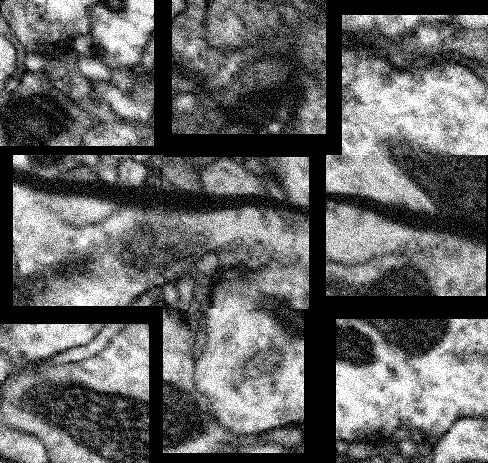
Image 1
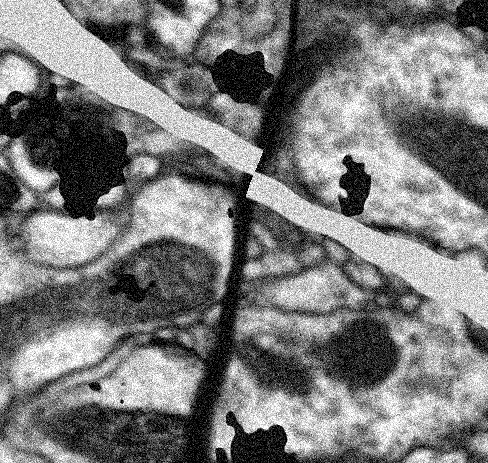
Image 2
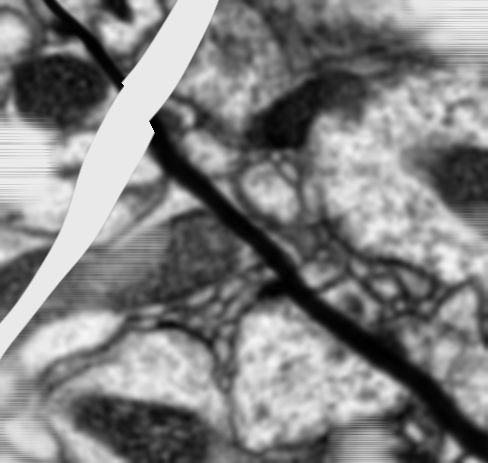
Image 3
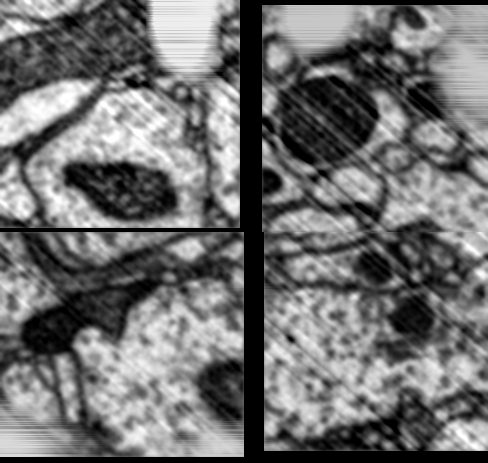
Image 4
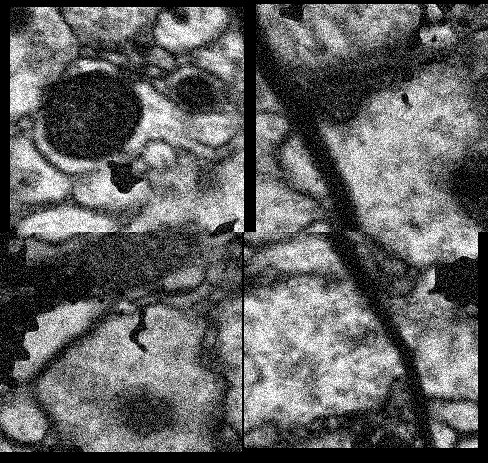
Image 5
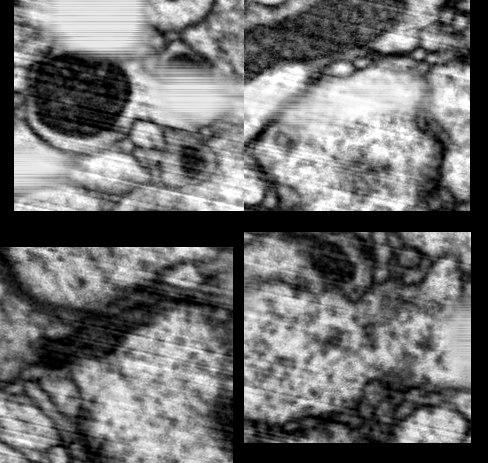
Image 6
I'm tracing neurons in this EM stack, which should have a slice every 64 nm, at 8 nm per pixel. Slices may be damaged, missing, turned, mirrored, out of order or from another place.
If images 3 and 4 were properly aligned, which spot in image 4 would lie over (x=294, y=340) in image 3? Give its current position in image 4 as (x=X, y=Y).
(x=284, y=337)

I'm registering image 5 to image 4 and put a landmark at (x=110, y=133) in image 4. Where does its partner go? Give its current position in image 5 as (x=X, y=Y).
(x=123, y=354)

